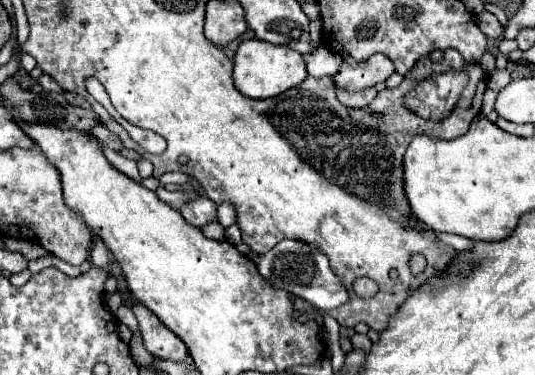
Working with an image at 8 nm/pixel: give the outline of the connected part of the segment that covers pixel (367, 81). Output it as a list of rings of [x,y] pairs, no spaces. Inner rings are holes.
[[[373,54],[363,62],[357,62],[353,58],[343,58],[343,64],[333,74],[333,84],[335,88],[355,92],[385,82],[393,72],[395,68],[391,66],[391,60],[383,54]]]

